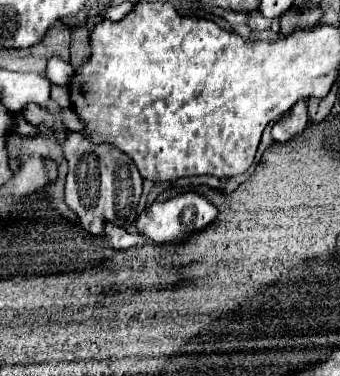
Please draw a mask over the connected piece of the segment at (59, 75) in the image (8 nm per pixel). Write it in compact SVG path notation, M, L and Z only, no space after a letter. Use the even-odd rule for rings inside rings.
M52 57L48 61L48 69L46 69L48 79L52 79L52 83L56 85L68 85L72 75L74 75L74 67L66 61L62 61L60 57Z

